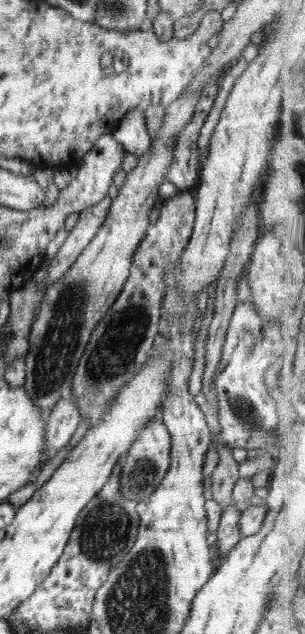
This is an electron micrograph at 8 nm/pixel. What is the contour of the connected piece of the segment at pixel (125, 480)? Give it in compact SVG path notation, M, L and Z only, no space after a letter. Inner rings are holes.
M160 419L148 422L140 430L140 434L136 436L136 440L132 442L132 446L128 448L128 453L120 462L120 466L122 466L122 471L120 471L120 492L129 500L134 500L139 504L160 485L170 467L170 460L171 437L167 427Z

